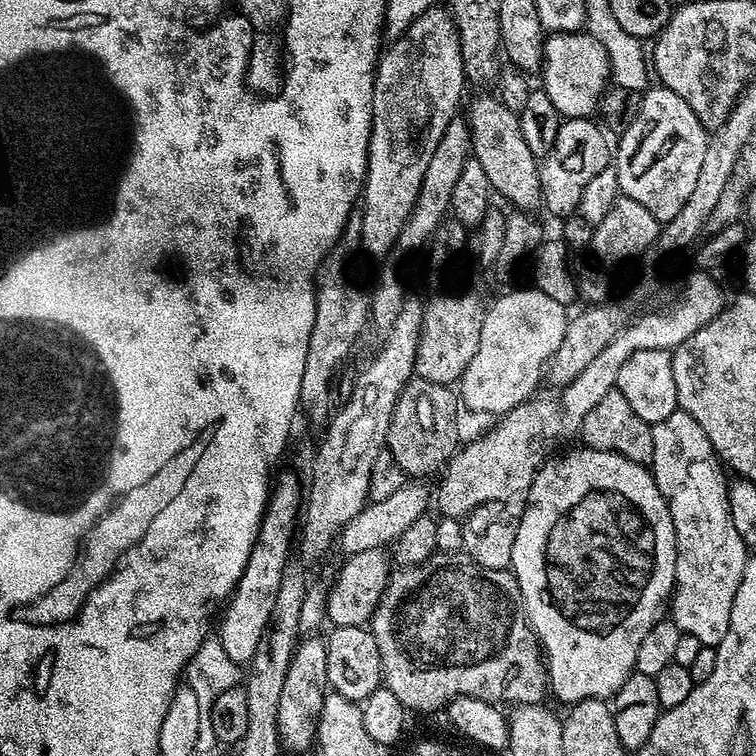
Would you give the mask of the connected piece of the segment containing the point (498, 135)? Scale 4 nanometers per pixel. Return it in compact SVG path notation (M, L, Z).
M492 96L474 97L466 113L472 135L472 156L482 162L482 170L486 170L486 178L492 180L492 191L497 197L505 196L513 209L535 213L536 207L539 209L544 202L538 157L526 146L519 115Z

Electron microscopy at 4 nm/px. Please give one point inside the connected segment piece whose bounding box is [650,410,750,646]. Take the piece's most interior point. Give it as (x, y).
(711, 558)

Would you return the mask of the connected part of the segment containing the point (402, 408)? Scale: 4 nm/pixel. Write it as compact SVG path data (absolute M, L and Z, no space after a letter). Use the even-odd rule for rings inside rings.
M417 376L409 379L400 392L394 414L391 416L391 426L386 444L388 451L393 454L395 462L409 477L420 478L416 476L426 476L436 471L439 473L457 451L456 432L452 429L451 422L448 421L448 400L446 398L448 392L450 390L447 385L432 383Z

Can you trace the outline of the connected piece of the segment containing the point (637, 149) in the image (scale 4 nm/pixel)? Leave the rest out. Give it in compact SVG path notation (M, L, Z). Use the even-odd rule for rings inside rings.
M652 86L643 93L642 99L636 117L627 121L628 129L621 134L620 145L617 148L615 145L614 167L621 193L646 206L656 220L663 222L674 218L686 206L686 198L694 194L710 132L674 90Z

